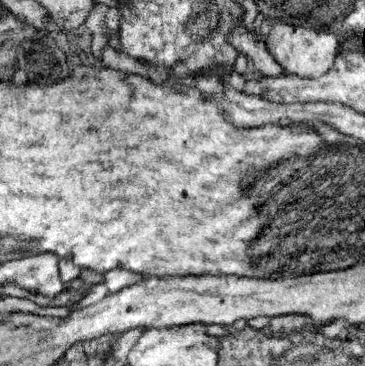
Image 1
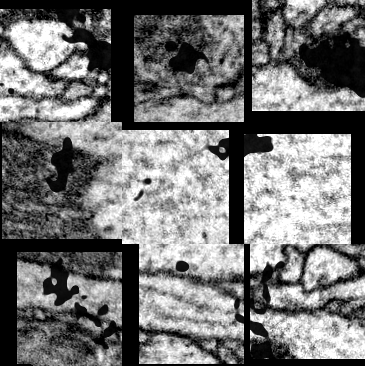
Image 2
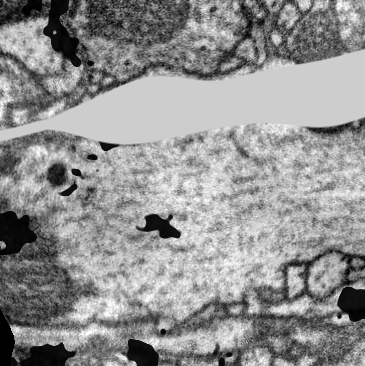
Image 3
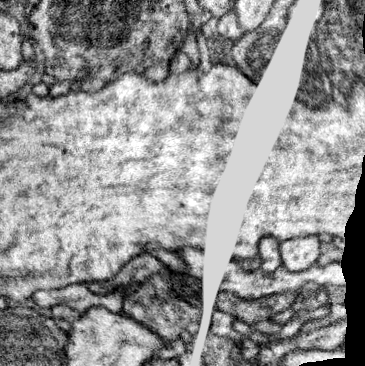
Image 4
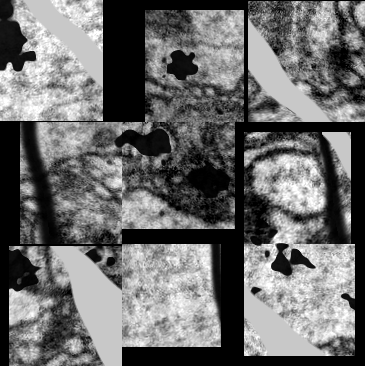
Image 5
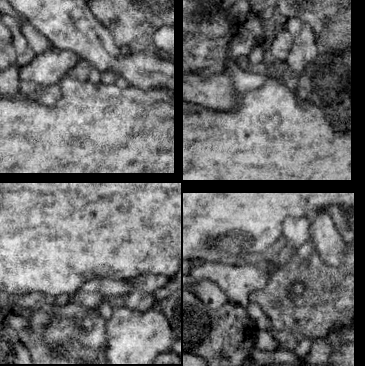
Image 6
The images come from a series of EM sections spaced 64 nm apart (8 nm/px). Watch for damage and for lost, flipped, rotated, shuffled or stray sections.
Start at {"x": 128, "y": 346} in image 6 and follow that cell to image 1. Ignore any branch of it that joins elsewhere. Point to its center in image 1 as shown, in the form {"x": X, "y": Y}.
{"x": 185, "y": 354}

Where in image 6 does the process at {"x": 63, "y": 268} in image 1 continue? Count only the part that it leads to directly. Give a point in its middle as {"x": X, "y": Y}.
{"x": 296, "y": 232}

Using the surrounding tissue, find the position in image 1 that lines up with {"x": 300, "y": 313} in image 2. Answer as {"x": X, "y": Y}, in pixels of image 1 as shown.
{"x": 55, "y": 311}

